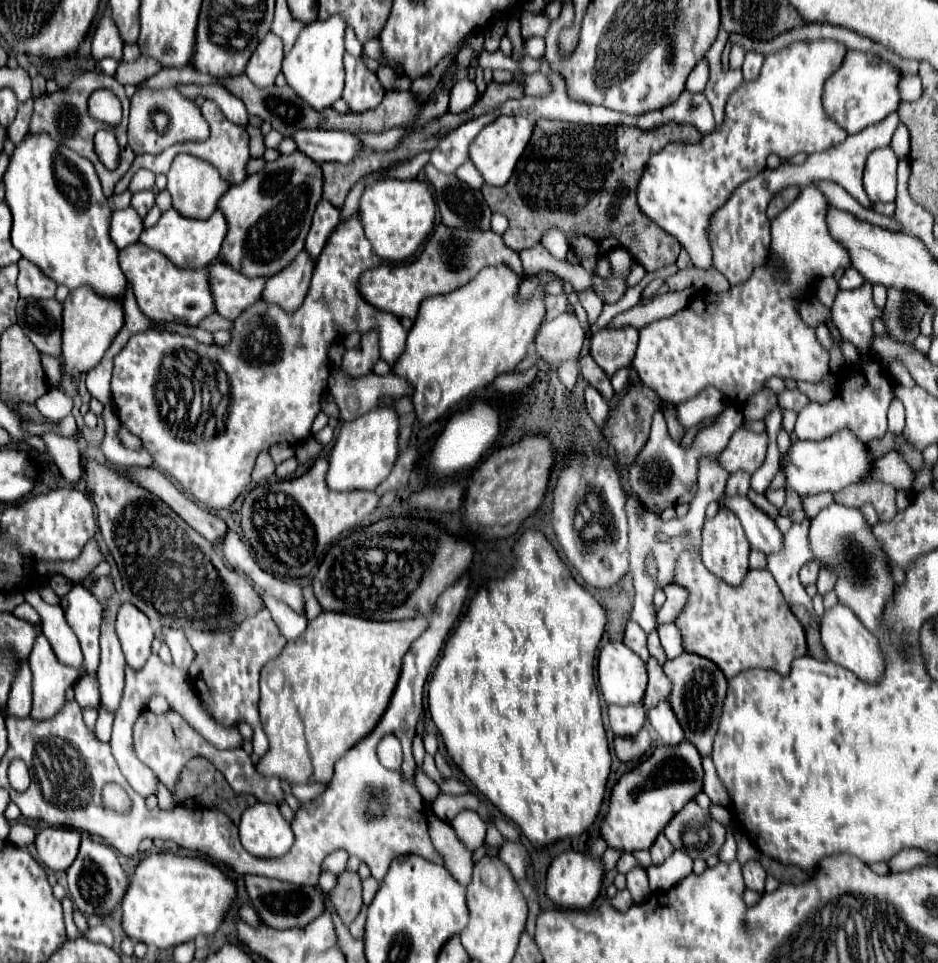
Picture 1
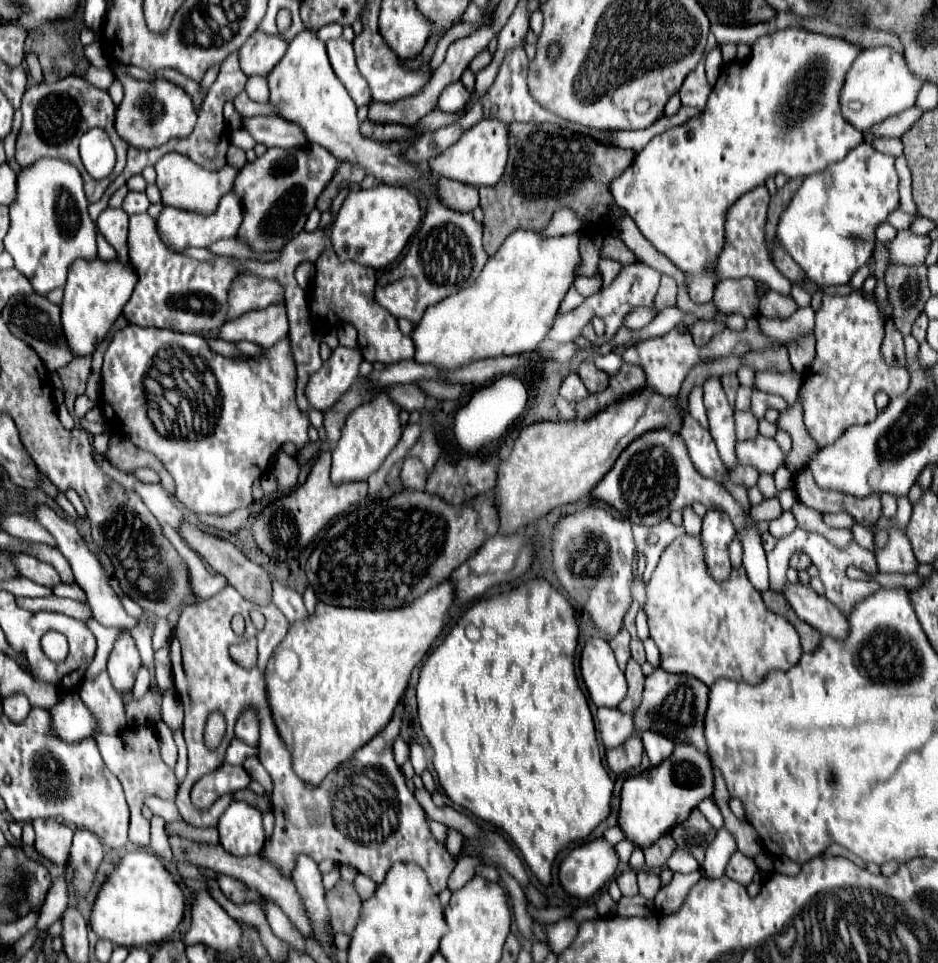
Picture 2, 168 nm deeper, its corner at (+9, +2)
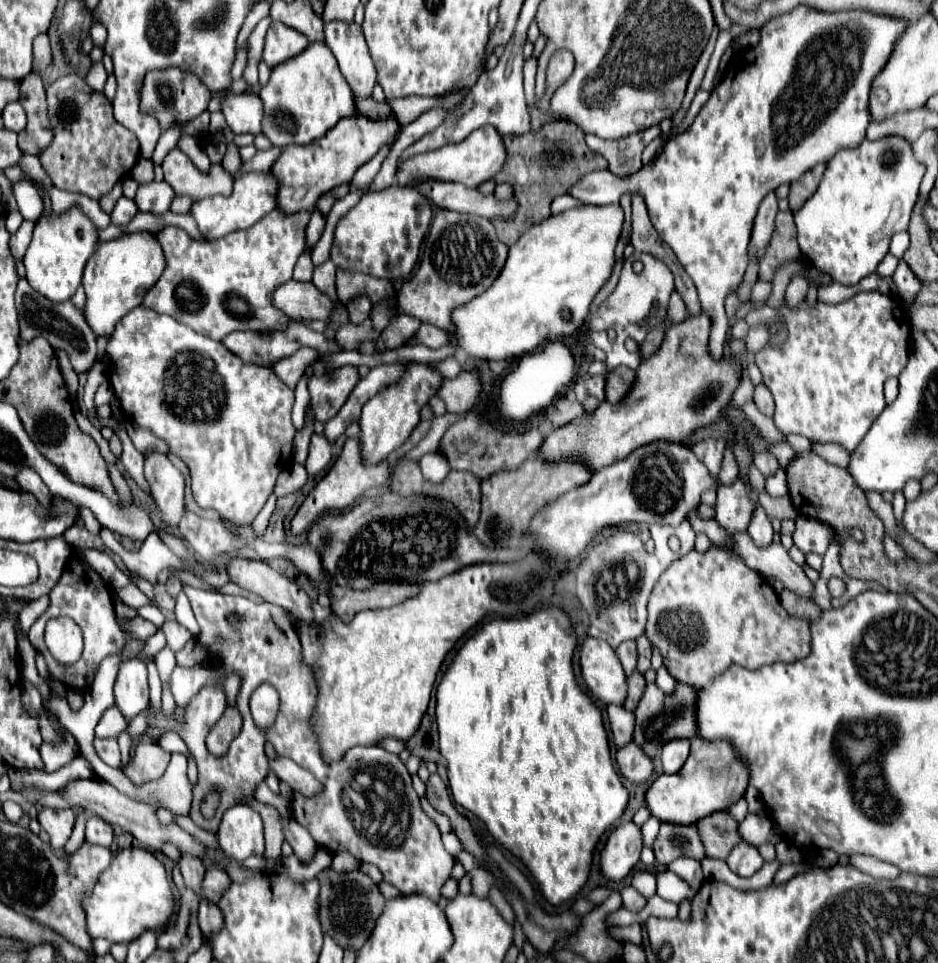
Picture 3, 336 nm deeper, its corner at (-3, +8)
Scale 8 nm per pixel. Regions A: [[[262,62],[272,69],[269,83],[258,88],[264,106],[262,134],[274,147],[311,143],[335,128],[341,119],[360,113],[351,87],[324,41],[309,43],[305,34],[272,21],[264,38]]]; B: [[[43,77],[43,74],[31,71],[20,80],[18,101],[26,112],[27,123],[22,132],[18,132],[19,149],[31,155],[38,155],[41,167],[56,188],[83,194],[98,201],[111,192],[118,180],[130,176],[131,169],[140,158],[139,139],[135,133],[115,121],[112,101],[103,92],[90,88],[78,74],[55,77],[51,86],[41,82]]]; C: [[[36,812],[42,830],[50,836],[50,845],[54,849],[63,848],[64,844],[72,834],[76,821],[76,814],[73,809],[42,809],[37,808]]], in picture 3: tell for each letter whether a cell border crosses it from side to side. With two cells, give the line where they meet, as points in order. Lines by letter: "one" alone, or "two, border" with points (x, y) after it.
A: two, border (309, 43), (301, 52), (285, 61), (279, 62), (271, 68)
B: two, border (46, 86), (46, 111), (52, 130), (52, 137), (51, 143), (37, 154)
C: one

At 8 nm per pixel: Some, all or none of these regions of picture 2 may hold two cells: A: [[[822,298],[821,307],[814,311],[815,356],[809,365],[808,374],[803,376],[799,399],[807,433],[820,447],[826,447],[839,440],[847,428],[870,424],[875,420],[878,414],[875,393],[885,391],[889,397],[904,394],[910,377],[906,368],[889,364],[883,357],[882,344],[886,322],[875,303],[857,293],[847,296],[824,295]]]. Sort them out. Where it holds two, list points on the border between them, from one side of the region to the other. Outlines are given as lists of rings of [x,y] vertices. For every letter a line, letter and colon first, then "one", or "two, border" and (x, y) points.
A: one

